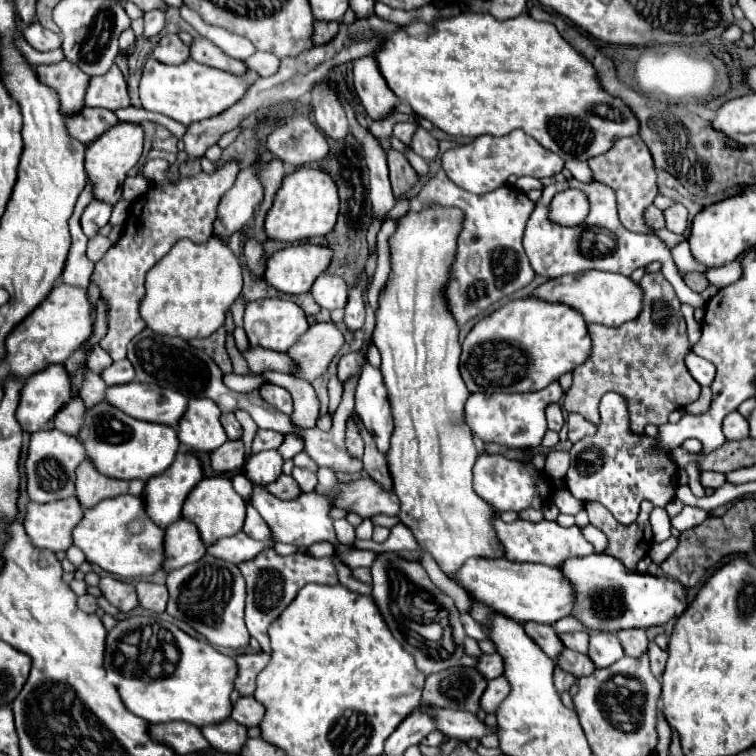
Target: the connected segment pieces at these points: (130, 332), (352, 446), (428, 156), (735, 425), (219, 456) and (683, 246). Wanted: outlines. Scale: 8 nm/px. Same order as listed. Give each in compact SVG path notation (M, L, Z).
M154 159L144 165L144 175L150 179L146 195L132 203L130 217L126 221L124 235L110 247L110 251L96 263L92 283L102 289L102 297L108 305L110 331L102 339L102 349L120 361L126 357L126 347L134 335L138 335L146 323L140 317L140 303L144 299L146 273L172 249L178 239L190 239L194 243L206 243L212 237L212 225L216 221L216 209L222 195L232 187L236 173L240 171L236 161L218 165L214 173L198 173L194 177L182 177L176 185L166 181L168 163Z
M346 423L346 451L354 459L362 459L364 443L362 443L362 437L358 435L358 427L354 427L354 423Z
M418 127L410 147L412 147L414 153L418 153L426 161L436 159L436 155L438 155L438 141L426 129L422 129L422 127Z
M732 411L730 415L726 415L726 419L722 423L722 431L728 441L734 441L734 439L744 439L750 429L748 429L746 417L740 415L738 411Z
M226 441L222 447L210 453L212 469L216 473L232 473L234 469L240 469L244 461L244 443L238 441Z
M686 241L678 243L678 245L672 249L672 257L674 257L674 263L676 263L676 267L678 267L680 273L682 273L682 271L686 271L686 273L690 273L690 271L704 273L704 271L706 271L704 265L700 265L700 263L694 259L694 255L690 253L690 247L688 247Z

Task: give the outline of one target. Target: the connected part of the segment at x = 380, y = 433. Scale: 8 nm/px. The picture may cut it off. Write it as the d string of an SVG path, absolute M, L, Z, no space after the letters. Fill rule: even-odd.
M370 363L362 367L362 375L356 387L356 413L374 437L378 451L386 453L390 447L390 435L394 431L394 419L384 377L380 369L372 367Z

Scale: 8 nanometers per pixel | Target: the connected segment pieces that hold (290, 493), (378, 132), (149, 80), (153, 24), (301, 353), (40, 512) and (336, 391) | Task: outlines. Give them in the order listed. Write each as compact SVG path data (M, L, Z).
M280 475L278 481L266 485L266 489L268 489L274 497L278 497L278 499L296 499L296 497L300 495L298 483L294 481L292 475Z
M400 112L394 113L385 117L380 121L373 121L369 127L370 132L379 140L381 146L387 155L392 148L389 138L392 135L392 130L397 122L412 121L418 123L419 117L412 113L410 115L400 115Z
M150 57L144 65L140 79L140 101L146 111L162 113L182 125L192 125L196 121L224 113L228 107L238 103L246 91L254 85L260 75L256 71L246 71L244 75L232 75L208 65L200 65L192 59L180 65L166 65Z
M150 11L144 15L144 39L156 37L164 29L164 13L162 11Z
M316 323L286 351L296 365L292 375L304 381L314 381L326 373L328 363L336 357L342 345L344 337L334 323Z
M76 497L52 503L30 503L24 527L36 547L66 551L72 545L72 529L80 523L82 515L84 507Z
M334 375L334 377L330 377L330 381L328 381L328 397L330 397L328 413L330 413L330 417L334 415L336 407L340 405L340 395L342 395L342 383L340 383L338 377Z

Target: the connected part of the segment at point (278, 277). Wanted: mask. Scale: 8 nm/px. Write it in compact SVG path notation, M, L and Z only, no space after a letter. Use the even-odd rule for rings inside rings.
M292 245L268 259L266 281L284 293L306 293L328 269L332 251L326 245Z

